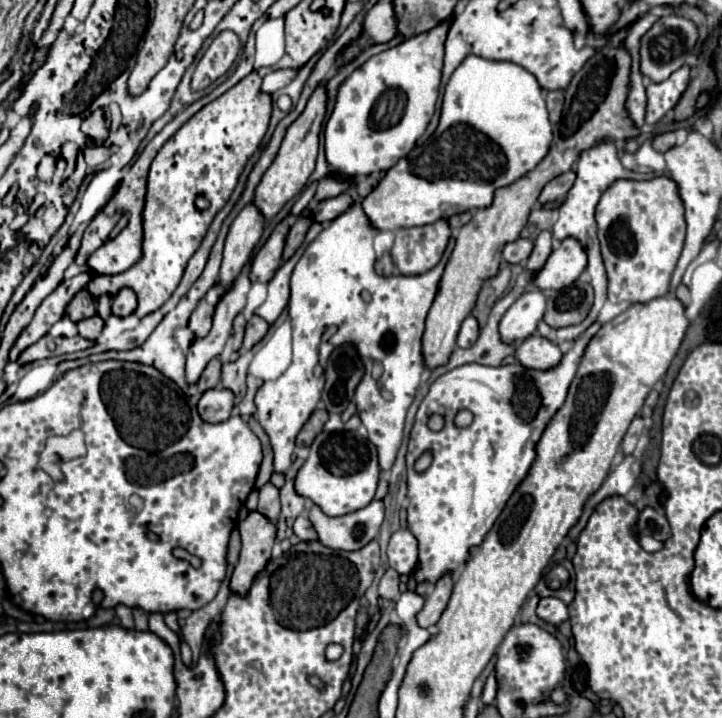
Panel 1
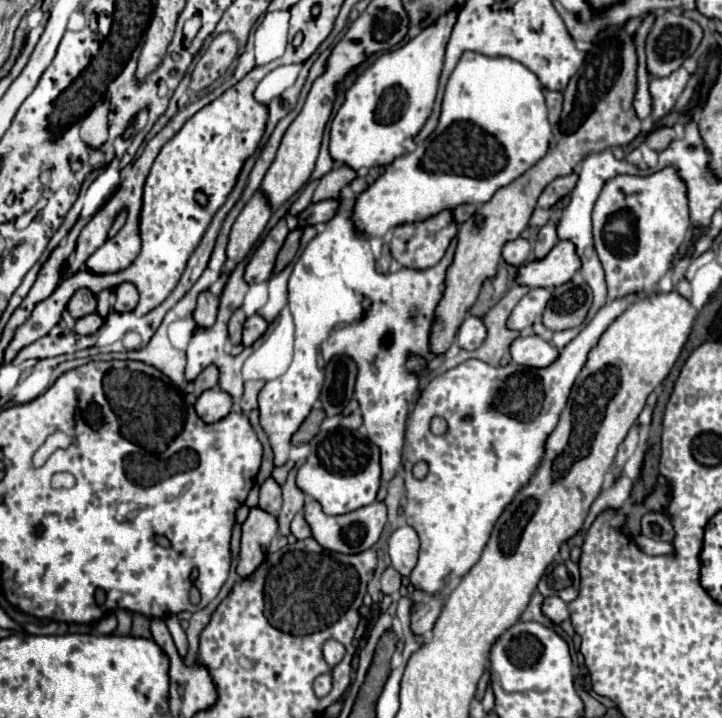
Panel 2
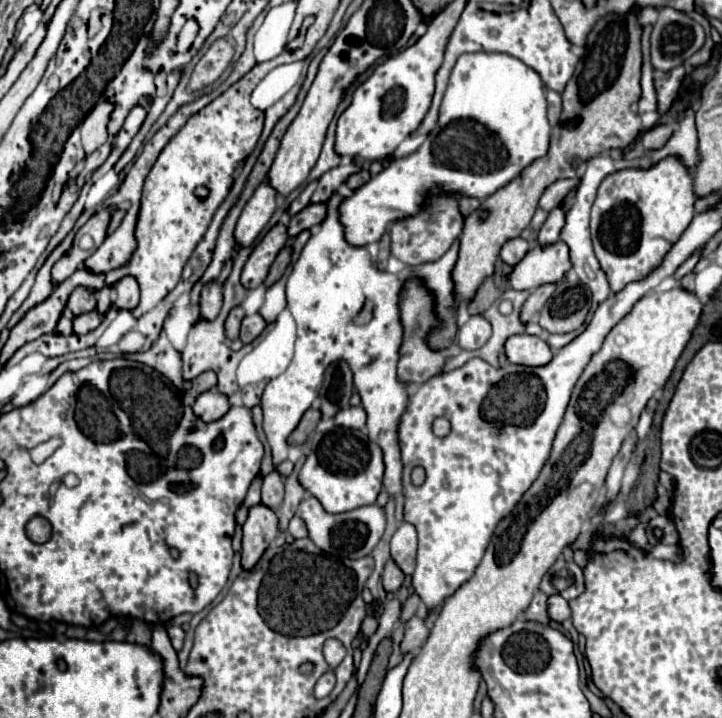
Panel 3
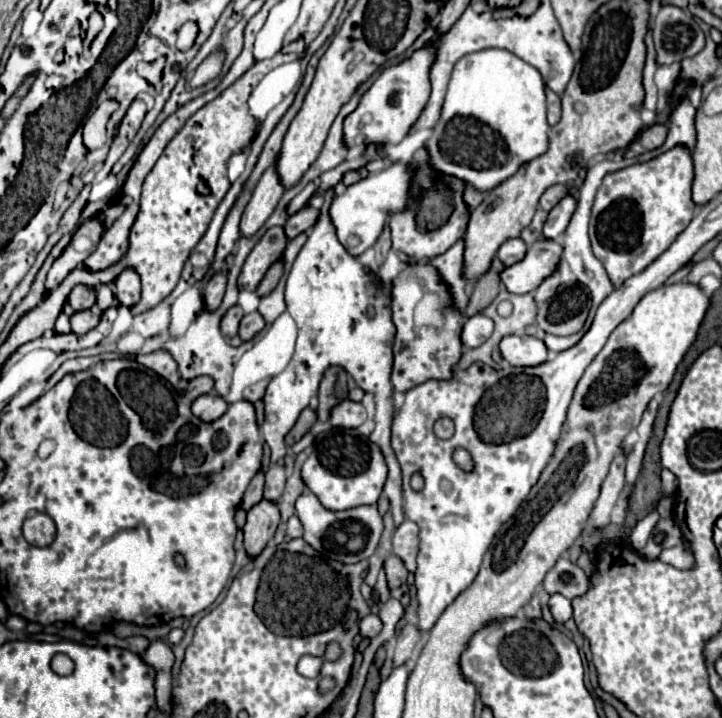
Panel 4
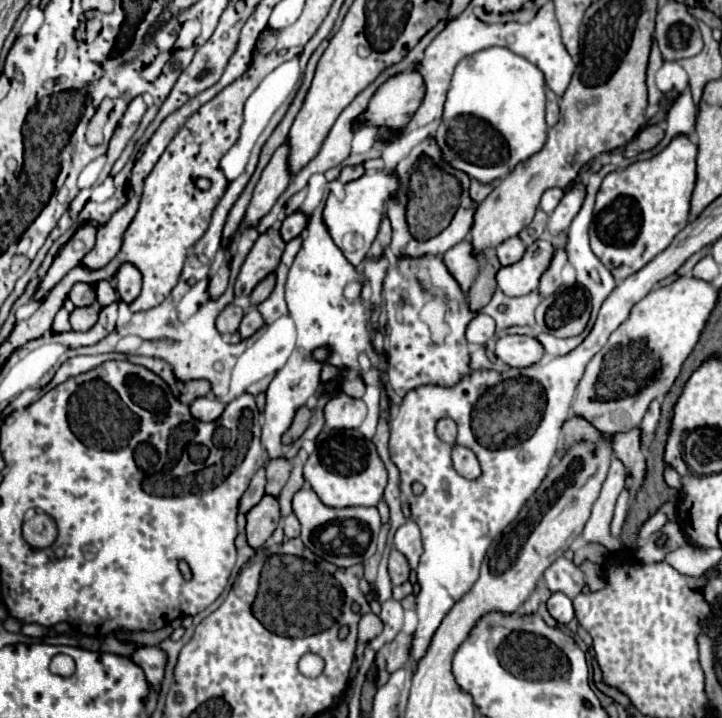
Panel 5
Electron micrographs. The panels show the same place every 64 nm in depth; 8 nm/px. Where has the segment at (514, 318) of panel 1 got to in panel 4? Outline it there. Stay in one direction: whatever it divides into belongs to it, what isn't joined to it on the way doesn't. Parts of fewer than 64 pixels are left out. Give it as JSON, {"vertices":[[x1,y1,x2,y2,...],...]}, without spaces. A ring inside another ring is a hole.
{"vertices":[[556,270,552,276,548,276,548,280,544,280,544,284,540,284,536,290,534,290,534,302,536,304,542,304,544,300,548,300,550,296,554,296,556,288,560,286,560,272]]}

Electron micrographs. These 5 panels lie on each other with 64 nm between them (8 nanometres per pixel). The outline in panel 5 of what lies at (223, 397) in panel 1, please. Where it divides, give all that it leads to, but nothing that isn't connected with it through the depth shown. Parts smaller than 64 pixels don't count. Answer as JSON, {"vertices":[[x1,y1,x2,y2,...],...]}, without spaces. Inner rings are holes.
{"vertices":[[202,396,202,398,196,398,192,404,190,404,190,410,192,410,192,416,196,416,198,420,202,422,214,422,220,418,220,414,224,412,224,404,214,398,214,396]]}

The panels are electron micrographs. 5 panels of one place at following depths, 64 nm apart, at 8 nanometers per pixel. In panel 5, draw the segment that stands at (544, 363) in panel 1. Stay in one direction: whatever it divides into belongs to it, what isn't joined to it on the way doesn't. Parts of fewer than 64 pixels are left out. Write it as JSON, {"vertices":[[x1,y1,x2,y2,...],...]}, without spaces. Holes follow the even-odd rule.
{"vertices":[[500,336,496,340,496,356,514,368,536,364,544,356,544,346,530,336]]}

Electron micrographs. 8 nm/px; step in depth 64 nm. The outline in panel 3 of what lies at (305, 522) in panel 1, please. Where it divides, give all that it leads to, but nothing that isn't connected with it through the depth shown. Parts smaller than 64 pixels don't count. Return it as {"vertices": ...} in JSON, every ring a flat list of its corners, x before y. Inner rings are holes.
{"vertices":[[296,514,292,520,290,520,288,532,290,532,294,538,306,538,306,536,308,536,308,528,306,528,304,520,302,520,298,514]]}

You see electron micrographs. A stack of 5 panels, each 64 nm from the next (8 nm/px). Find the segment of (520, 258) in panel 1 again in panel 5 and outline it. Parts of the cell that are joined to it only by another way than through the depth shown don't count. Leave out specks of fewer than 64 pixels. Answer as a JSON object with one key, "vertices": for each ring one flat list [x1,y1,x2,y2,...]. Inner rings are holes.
{"vertices":[[518,236,504,240,504,244,500,244,500,246,496,248,498,260,500,260,502,266,510,266,510,264,518,262,518,260,524,256,524,250,526,250,526,248,524,248,524,244,522,244,522,240,520,240]]}

